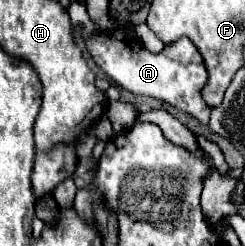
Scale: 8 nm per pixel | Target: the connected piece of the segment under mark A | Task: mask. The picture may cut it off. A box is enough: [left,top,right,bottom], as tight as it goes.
[86,29,212,123]

